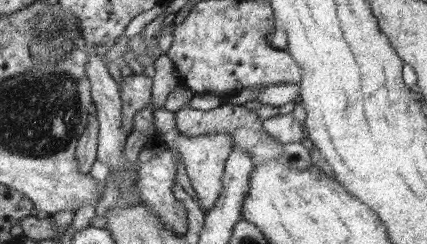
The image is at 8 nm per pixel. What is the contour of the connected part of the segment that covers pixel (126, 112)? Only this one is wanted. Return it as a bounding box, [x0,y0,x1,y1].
[118,74,152,134]

